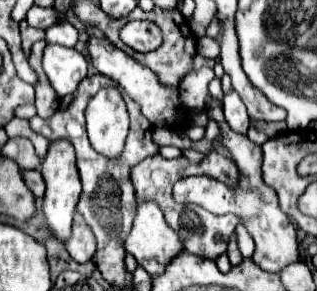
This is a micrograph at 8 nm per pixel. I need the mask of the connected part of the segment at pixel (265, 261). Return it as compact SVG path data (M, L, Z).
M219 101L211 103L209 117L213 117L219 123L221 143L223 143L223 147L229 149L231 159L237 163L237 167L241 171L241 187L231 189L231 187L227 187L227 185L223 185L222 182L211 177L184 177L175 183L173 199L177 203L195 203L195 205L201 205L203 209L211 211L213 215L227 215L227 213L239 215L243 219L245 227L247 227L247 231L255 239L255 245L257 245L257 249L253 253L253 261L261 269L265 269L269 273L279 273L283 267L301 261L301 257L299 257L299 247L297 247L295 225L281 211L277 193L269 185L265 185L265 181L263 181L263 173L261 173L263 153L261 153L261 147L251 143L247 139L247 135L239 135L239 133L229 129L229 125L227 125L227 121L223 117Z

